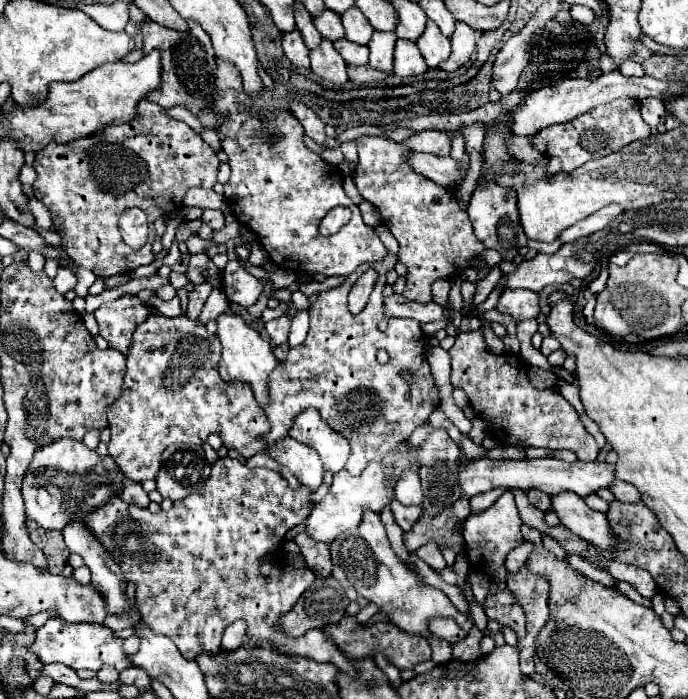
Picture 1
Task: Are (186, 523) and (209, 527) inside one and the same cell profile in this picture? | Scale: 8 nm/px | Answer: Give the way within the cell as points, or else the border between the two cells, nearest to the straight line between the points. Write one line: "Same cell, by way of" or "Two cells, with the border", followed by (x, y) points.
Same cell, by way of (195, 527)

